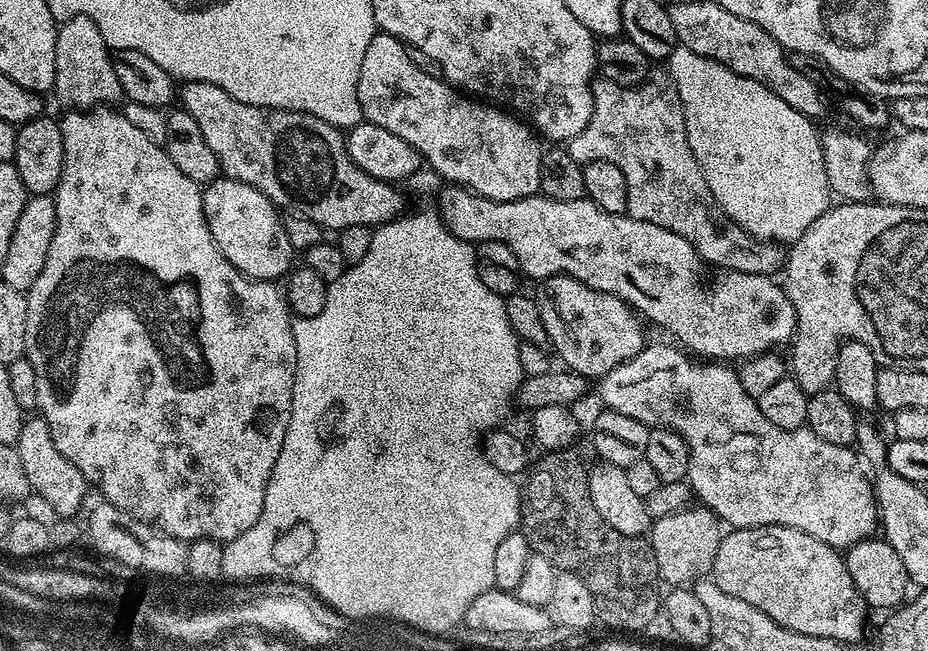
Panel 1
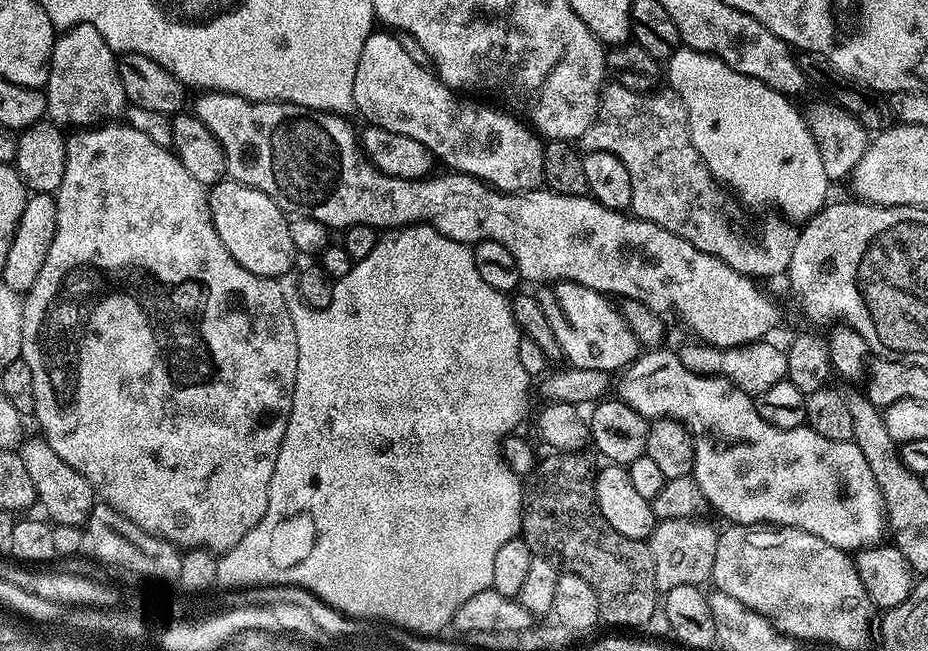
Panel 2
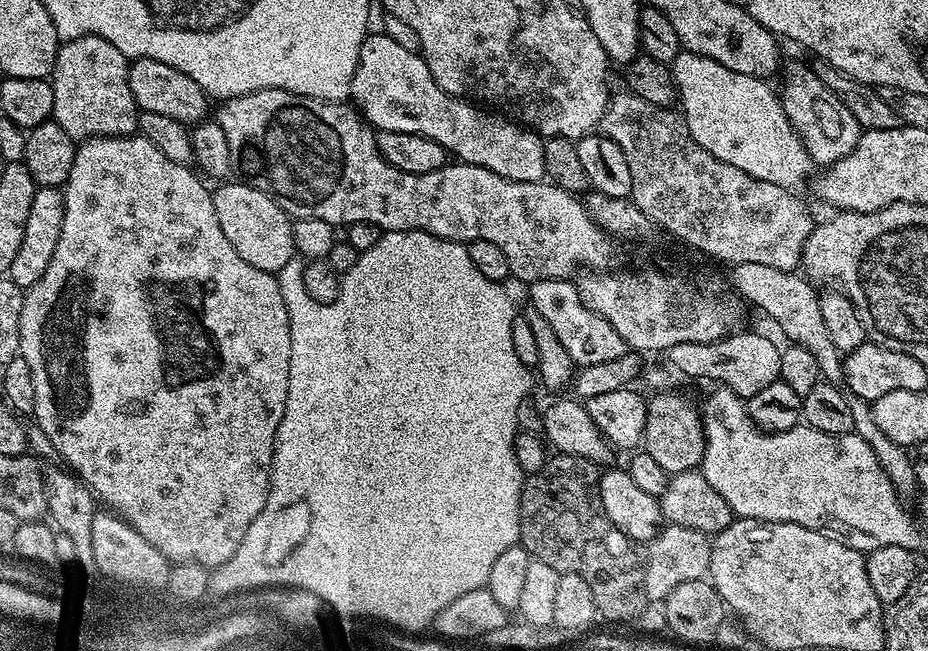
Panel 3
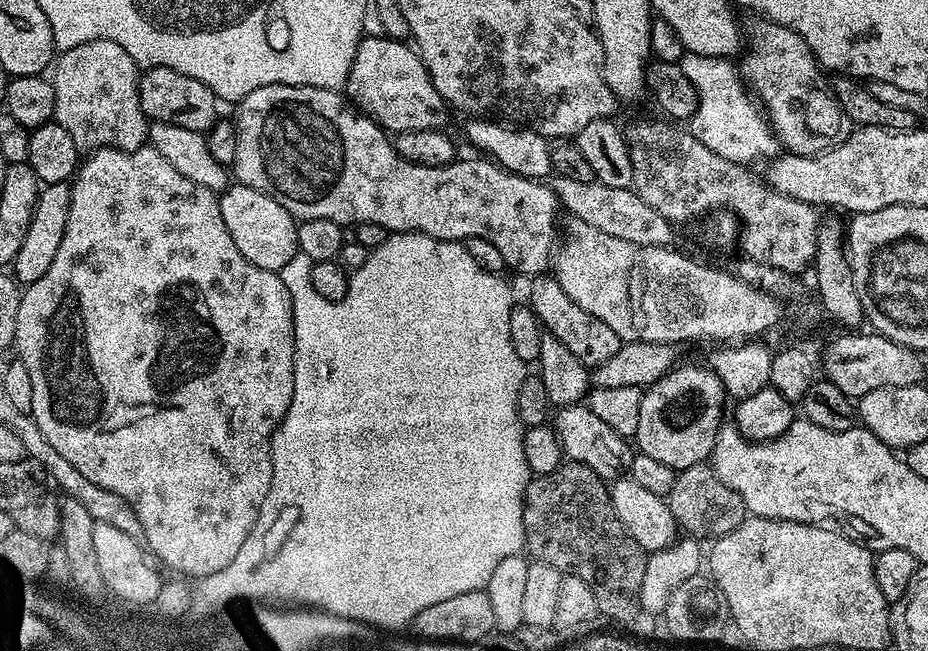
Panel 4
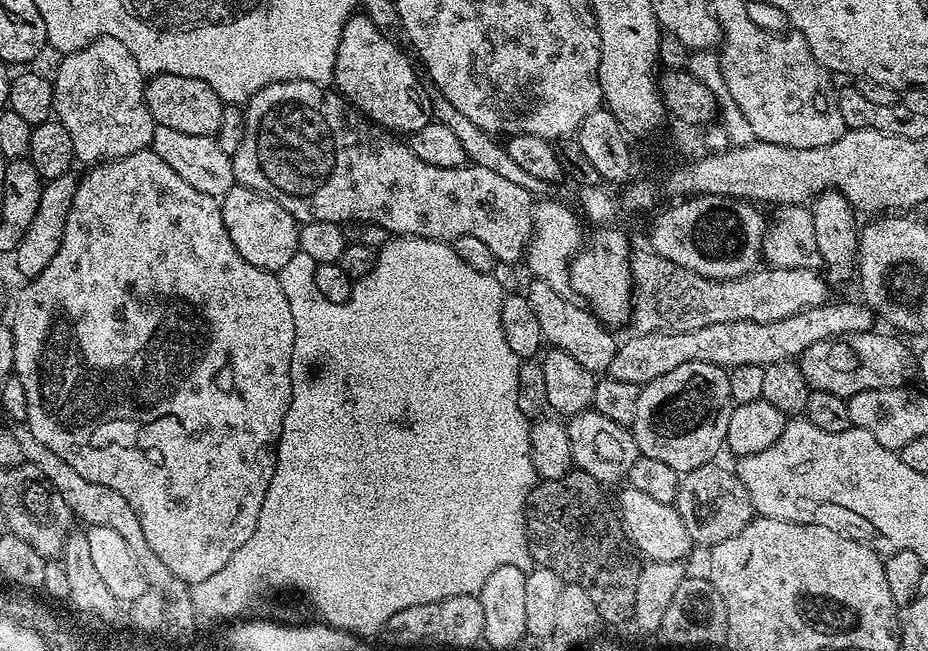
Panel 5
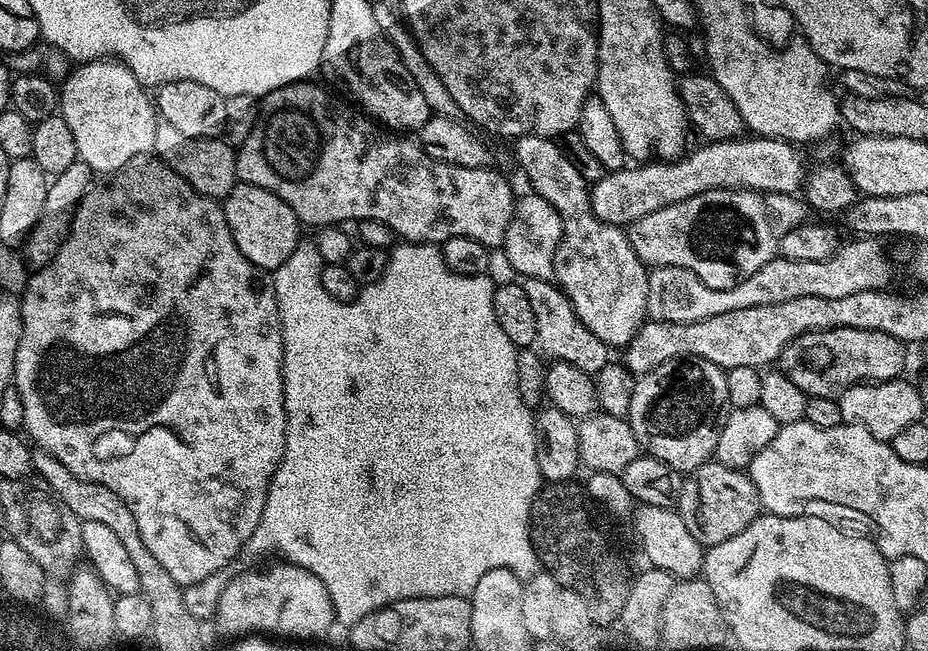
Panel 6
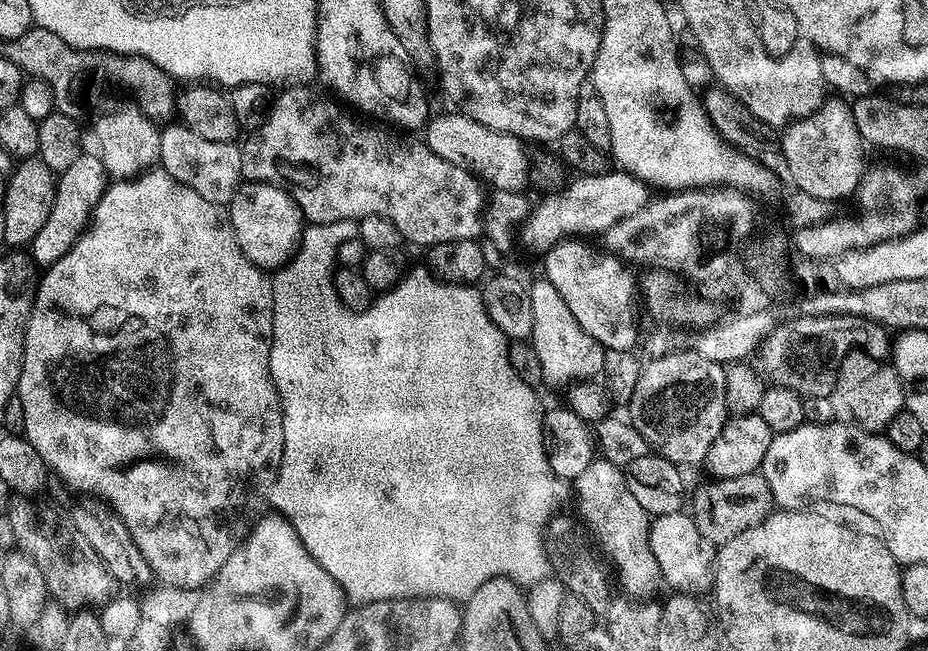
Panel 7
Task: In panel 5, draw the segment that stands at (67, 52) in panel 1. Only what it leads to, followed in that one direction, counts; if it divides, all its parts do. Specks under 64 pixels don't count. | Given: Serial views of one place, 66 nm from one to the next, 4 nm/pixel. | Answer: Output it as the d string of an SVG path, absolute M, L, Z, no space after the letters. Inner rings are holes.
M99 36L94 42L87 44L82 50L67 53L52 80L54 90L55 119L66 126L70 139L74 142L74 154L77 161L84 166L105 164L108 160L126 158L135 152L145 151L152 143L152 135L157 123L144 101L144 72L134 62L134 54L118 42L118 38Z

